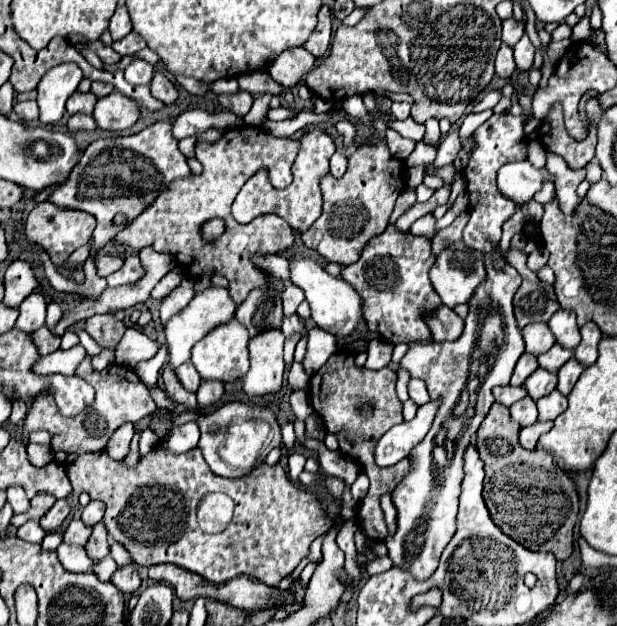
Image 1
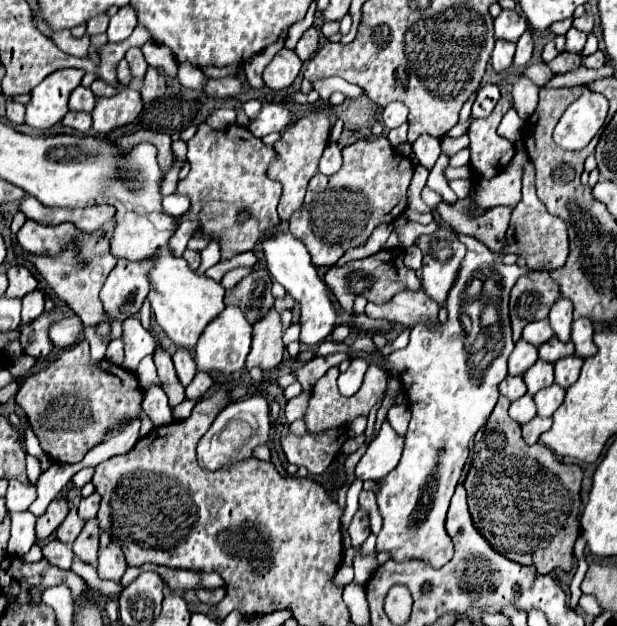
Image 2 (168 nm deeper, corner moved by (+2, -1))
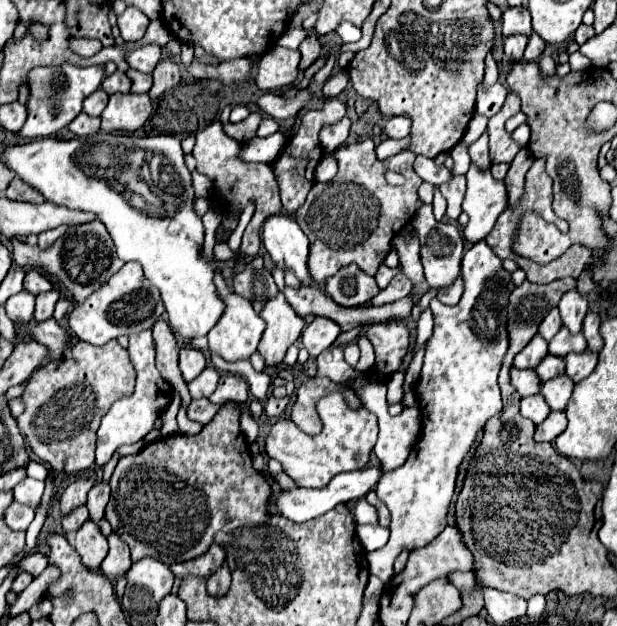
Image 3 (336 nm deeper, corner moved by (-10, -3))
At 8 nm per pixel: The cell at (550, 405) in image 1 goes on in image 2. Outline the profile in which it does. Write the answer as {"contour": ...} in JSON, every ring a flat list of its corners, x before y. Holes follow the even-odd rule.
{"contour":[[554,383,552,387,540,389,540,391,534,395,534,401,536,401,536,407,538,407,538,415,540,415,540,417,552,417,554,411,556,411,556,409,560,407,560,403,564,401,564,389]]}

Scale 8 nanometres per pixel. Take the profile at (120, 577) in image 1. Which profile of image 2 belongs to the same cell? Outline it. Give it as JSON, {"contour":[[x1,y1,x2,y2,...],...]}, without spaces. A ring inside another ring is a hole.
{"contour":[[110,543,106,549,100,549,100,555,98,555,98,575,100,575,100,579,120,581,126,569,128,569,128,563,124,561,124,555,122,555,118,545]]}

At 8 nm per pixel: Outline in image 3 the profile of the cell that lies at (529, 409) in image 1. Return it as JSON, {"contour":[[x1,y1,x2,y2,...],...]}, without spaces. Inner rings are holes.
{"contour":[[538,393,538,395,530,395,530,397,522,397,520,399,520,411,522,411,522,415,526,419,530,419,530,421,534,421,538,425,548,417,550,407,544,401,544,397]]}

